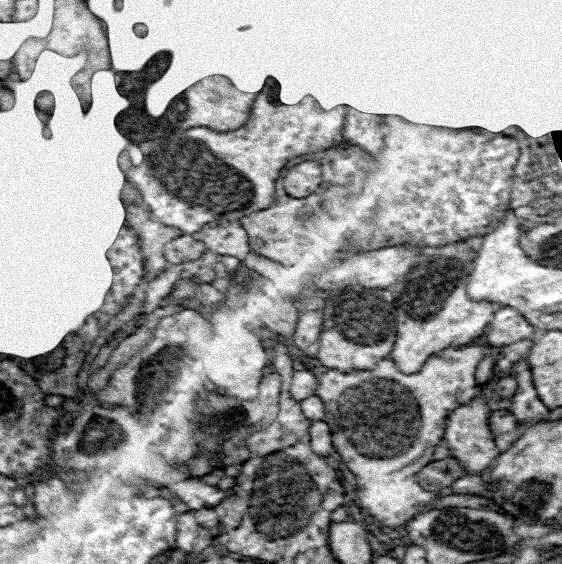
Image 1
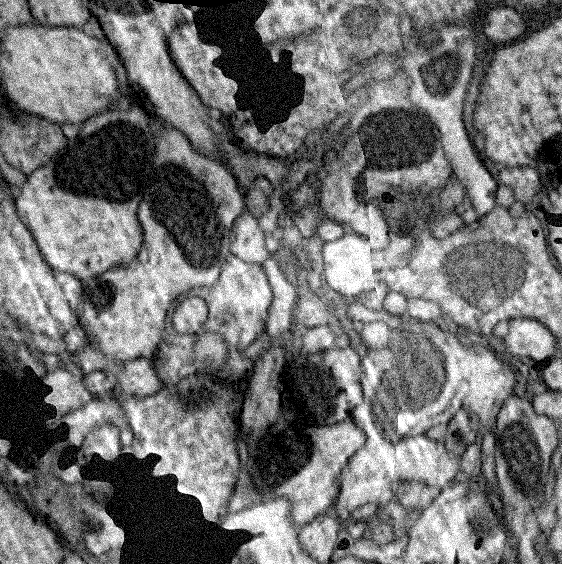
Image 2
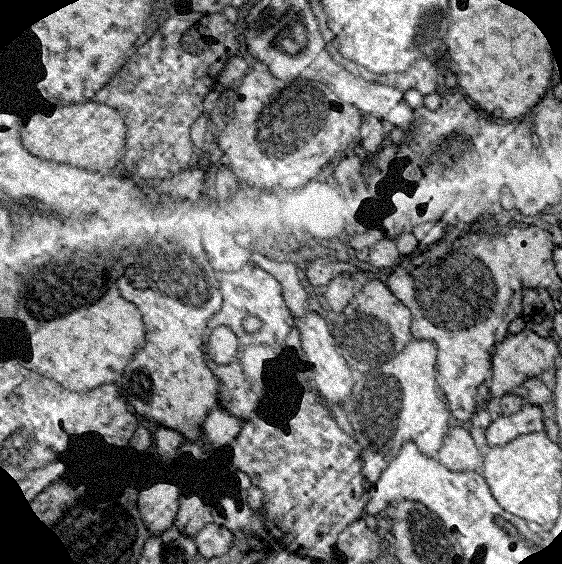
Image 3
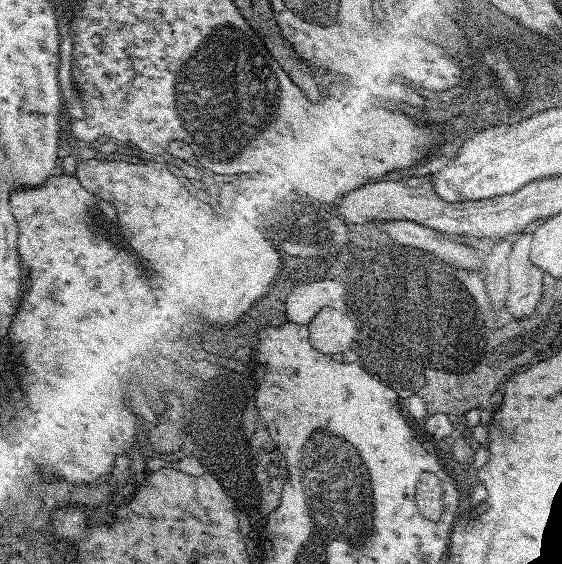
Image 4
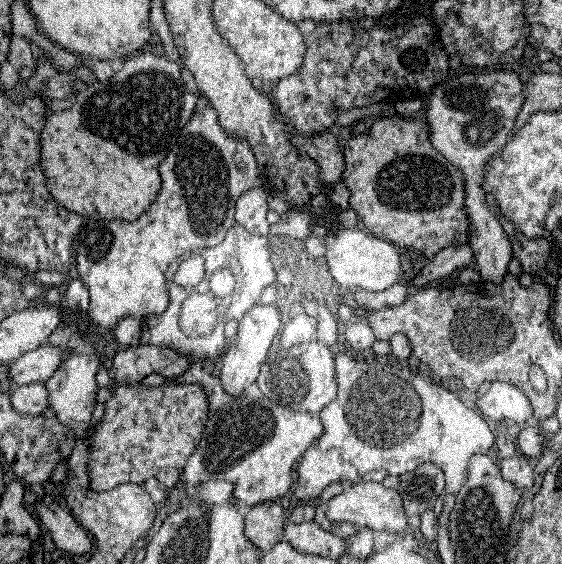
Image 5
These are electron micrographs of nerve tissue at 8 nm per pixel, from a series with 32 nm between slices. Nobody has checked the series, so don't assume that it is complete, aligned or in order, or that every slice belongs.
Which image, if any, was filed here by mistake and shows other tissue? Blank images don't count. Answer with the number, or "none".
4

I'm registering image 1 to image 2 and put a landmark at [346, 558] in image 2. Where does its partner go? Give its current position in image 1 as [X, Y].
[529, 353]

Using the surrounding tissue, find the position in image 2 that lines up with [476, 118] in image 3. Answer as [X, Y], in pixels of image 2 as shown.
[541, 251]

